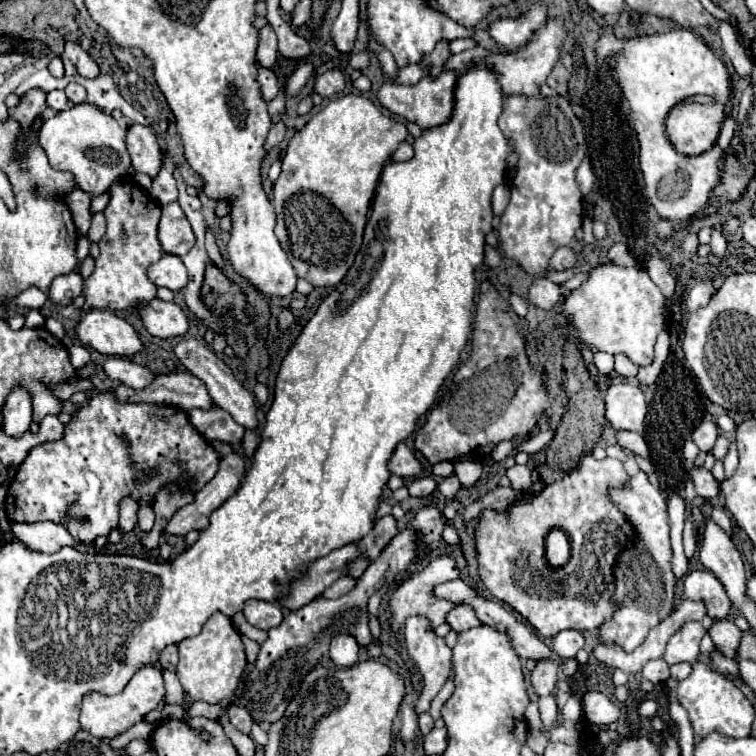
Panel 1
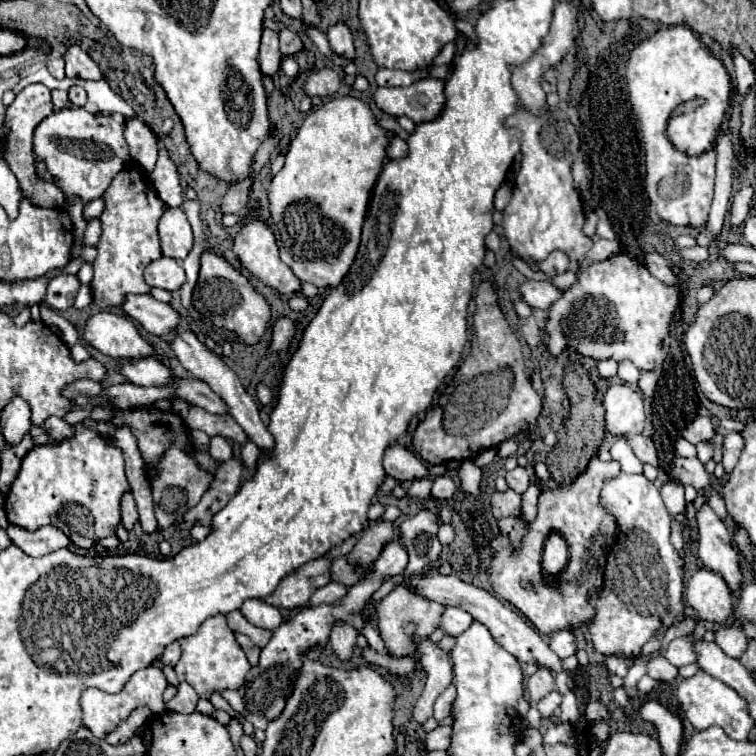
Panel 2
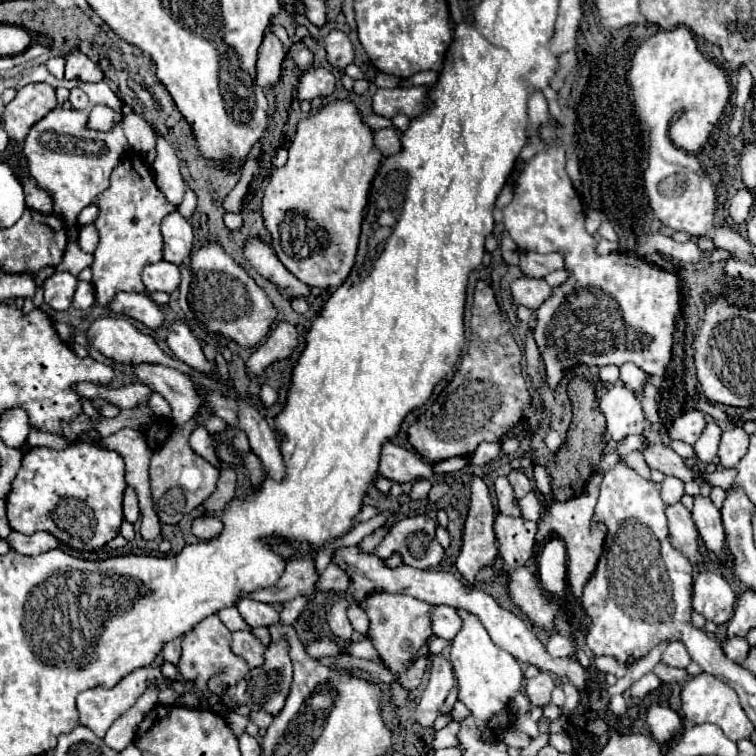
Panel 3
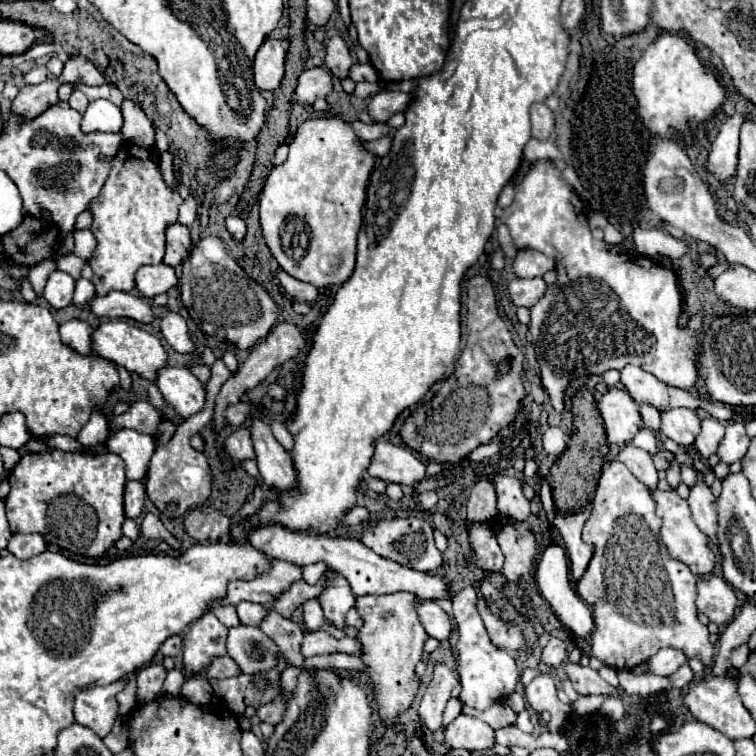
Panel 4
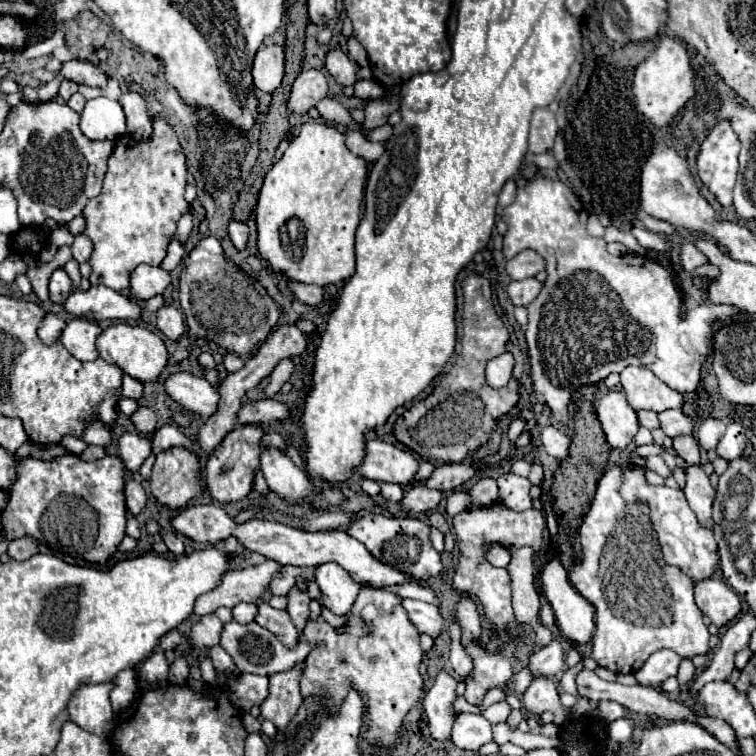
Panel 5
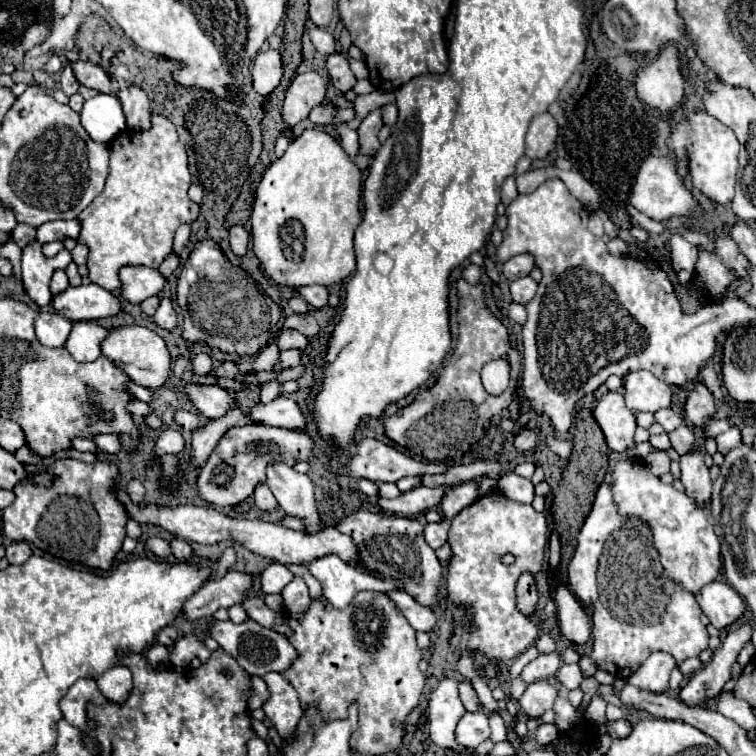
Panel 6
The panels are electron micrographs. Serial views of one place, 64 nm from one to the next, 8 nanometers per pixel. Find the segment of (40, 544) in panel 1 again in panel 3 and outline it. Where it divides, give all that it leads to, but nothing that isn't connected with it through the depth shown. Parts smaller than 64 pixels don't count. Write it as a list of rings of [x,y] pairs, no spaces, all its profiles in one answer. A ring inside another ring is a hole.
[[[10,532],[8,536],[8,542],[10,546],[16,550],[16,552],[22,552],[26,556],[38,556],[38,554],[44,554],[48,550],[54,550],[54,548],[60,548],[60,540],[50,534],[50,532],[36,532],[36,534],[20,534],[20,532]]]

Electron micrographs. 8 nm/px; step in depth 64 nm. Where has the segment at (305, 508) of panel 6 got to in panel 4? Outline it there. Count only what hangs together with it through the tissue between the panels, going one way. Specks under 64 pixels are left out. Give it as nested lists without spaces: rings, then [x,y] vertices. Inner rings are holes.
[[[254,416],[250,422],[250,432],[258,470],[264,484],[280,490],[290,488],[290,484],[294,484],[294,466],[290,464],[290,454],[272,436],[270,426]]]

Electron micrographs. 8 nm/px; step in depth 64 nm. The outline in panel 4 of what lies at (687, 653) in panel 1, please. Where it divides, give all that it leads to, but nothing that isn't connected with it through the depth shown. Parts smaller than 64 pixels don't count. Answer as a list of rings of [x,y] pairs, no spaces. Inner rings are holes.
[[[662,648],[658,654],[654,654],[650,658],[648,672],[658,674],[658,676],[670,676],[672,672],[676,672],[686,662],[688,662],[688,656],[682,650],[678,650],[678,648]]]

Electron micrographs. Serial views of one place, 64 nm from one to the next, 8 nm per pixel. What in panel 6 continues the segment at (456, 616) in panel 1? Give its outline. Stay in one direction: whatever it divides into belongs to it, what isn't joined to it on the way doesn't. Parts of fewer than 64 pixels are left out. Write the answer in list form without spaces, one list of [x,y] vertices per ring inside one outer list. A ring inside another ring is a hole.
[[[390,592],[388,594],[396,606],[402,610],[402,614],[406,616],[406,620],[412,624],[414,630],[418,632],[430,632],[436,624],[436,614],[432,608],[422,606],[420,602],[416,602],[410,594],[406,592]]]

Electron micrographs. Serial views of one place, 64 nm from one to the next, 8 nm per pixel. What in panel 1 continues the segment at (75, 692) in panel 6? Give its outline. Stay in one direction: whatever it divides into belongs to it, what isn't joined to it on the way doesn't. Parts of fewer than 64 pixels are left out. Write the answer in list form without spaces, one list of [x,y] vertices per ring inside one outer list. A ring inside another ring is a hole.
[[[150,666],[138,670],[132,680],[126,684],[126,688],[116,694],[116,696],[102,696],[98,692],[92,692],[84,698],[82,704],[82,714],[80,714],[80,726],[82,730],[90,732],[96,738],[116,738],[124,734],[128,728],[144,720],[144,716],[152,710],[158,708],[158,704],[164,698],[164,680],[162,680],[162,670]]]

